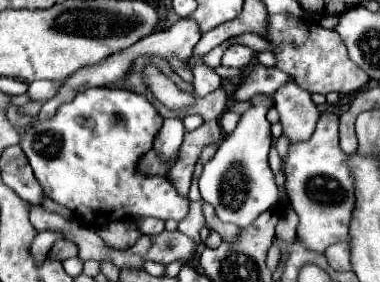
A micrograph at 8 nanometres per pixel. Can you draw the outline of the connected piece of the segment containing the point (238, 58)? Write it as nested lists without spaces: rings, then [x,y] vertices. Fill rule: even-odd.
[[[230,45],[224,55],[222,55],[222,65],[224,67],[236,67],[236,69],[244,69],[248,67],[248,63],[252,61],[254,51],[246,45]]]

